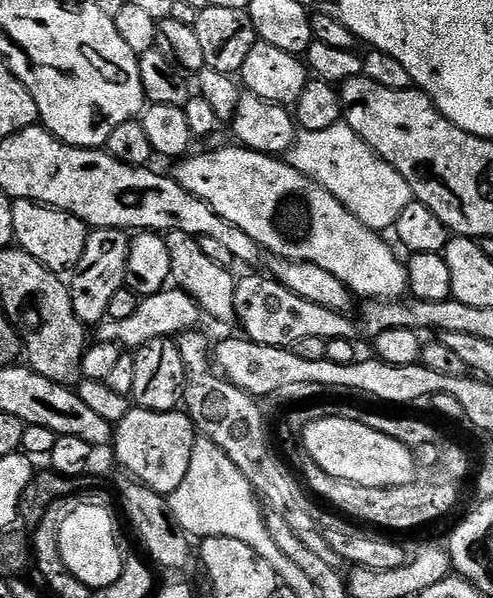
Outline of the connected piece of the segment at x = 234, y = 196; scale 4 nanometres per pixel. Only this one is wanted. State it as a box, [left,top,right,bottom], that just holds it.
[172,145,407,301]

